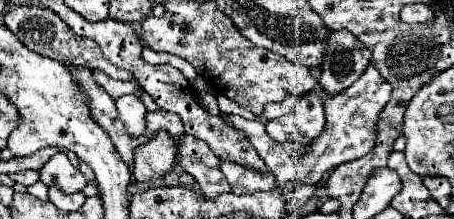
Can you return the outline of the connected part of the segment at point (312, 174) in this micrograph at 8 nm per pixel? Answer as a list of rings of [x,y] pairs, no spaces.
[[[369,64],[355,84],[351,84],[349,88],[345,88],[343,92],[339,92],[335,96],[329,96],[323,102],[325,104],[325,128],[309,146],[305,146],[301,158],[297,158],[297,160],[293,156],[295,146],[279,144],[279,142],[271,140],[271,136],[267,136],[267,132],[265,132],[263,122],[247,120],[237,114],[227,114],[227,124],[237,128],[251,140],[257,154],[271,168],[271,172],[277,180],[277,186],[283,186],[295,178],[301,180],[303,184],[319,184],[323,180],[323,176],[329,174],[331,170],[335,170],[337,166],[357,160],[357,158],[365,156],[367,152],[371,152],[371,148],[375,146],[379,112],[385,108],[385,104],[391,96],[391,90],[393,90],[391,84],[387,84],[387,80],[383,80],[383,76],[379,76],[379,70],[375,68],[375,64]]]

